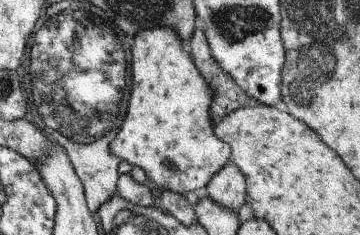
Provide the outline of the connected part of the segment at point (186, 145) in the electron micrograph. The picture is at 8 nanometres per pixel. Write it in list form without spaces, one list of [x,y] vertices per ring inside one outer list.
[[[154,26],[141,29],[131,47],[131,71],[129,73],[129,97],[127,111],[111,150],[121,161],[140,166],[157,187],[184,195],[188,191],[206,187],[212,176],[224,167],[231,156],[231,147],[213,130],[211,103],[213,91],[198,71],[188,44],[183,42],[172,26]]]

